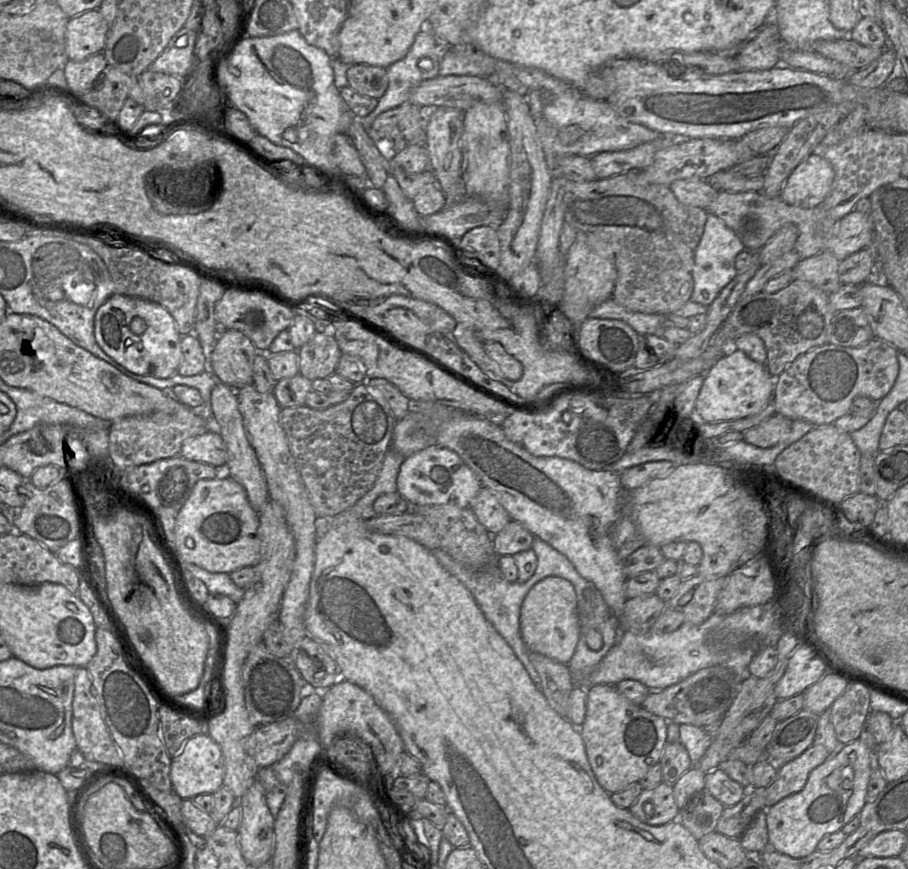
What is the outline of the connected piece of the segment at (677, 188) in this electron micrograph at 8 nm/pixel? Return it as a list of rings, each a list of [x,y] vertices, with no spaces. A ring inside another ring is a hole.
[[[700,178],[676,180],[670,184],[669,188],[682,204],[705,210],[718,193],[709,185],[707,180]]]

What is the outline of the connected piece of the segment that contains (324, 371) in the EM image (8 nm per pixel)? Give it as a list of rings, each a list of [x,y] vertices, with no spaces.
[[[320,332],[297,352],[299,374],[311,381],[333,374],[342,355],[335,338]]]

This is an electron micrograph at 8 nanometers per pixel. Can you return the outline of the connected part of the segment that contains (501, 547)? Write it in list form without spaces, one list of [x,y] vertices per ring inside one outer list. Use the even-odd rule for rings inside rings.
[[[511,519],[497,534],[493,545],[497,556],[510,555],[532,549],[534,536],[520,523]]]

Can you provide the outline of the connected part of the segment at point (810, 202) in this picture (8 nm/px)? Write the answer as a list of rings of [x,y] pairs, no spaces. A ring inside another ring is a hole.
[[[811,154],[790,173],[779,197],[793,206],[816,207],[829,194],[834,176],[832,165],[824,157]]]

